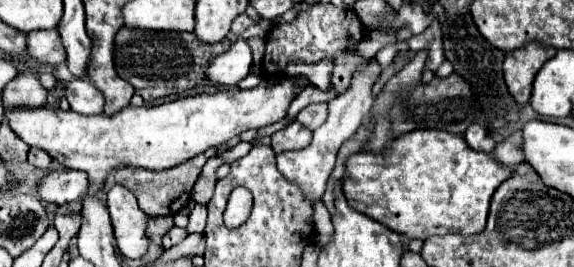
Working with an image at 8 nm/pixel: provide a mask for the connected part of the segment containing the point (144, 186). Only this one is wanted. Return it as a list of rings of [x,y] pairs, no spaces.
[[[208,149],[206,153],[200,153],[198,157],[194,157],[194,161],[186,161],[182,165],[176,165],[174,169],[164,169],[162,173],[150,173],[148,169],[138,169],[138,167],[124,167],[124,169],[118,169],[114,175],[116,175],[116,183],[118,185],[126,185],[134,197],[138,199],[138,205],[140,209],[150,215],[150,217],[158,217],[158,215],[176,215],[182,207],[186,207],[190,203],[190,197],[192,197],[192,187],[204,167],[204,163],[218,155],[218,149]]]

